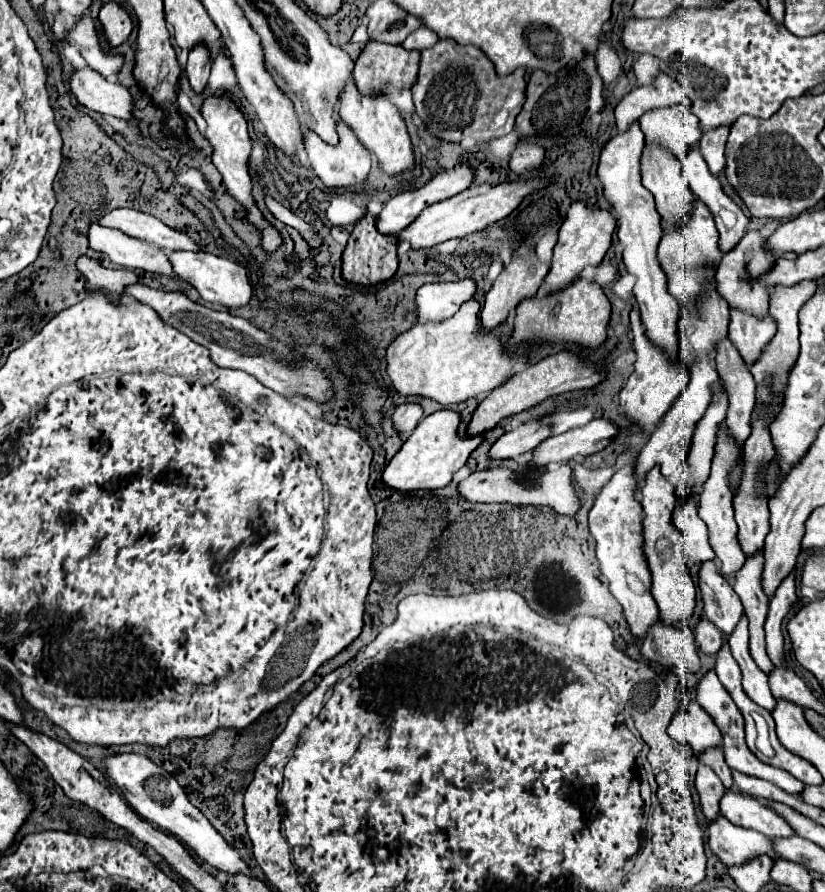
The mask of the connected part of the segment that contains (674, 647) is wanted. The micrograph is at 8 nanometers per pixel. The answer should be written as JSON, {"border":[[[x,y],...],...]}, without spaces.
{"border":[[[660,621],[656,623],[656,627],[652,627],[652,631],[648,631],[648,635],[646,635],[646,639],[644,639],[642,647],[640,647],[640,653],[648,661],[654,661],[658,665],[670,667],[670,669],[674,669],[678,673],[698,673],[700,665],[702,665],[692,633],[682,631],[680,627],[664,627]]]}

